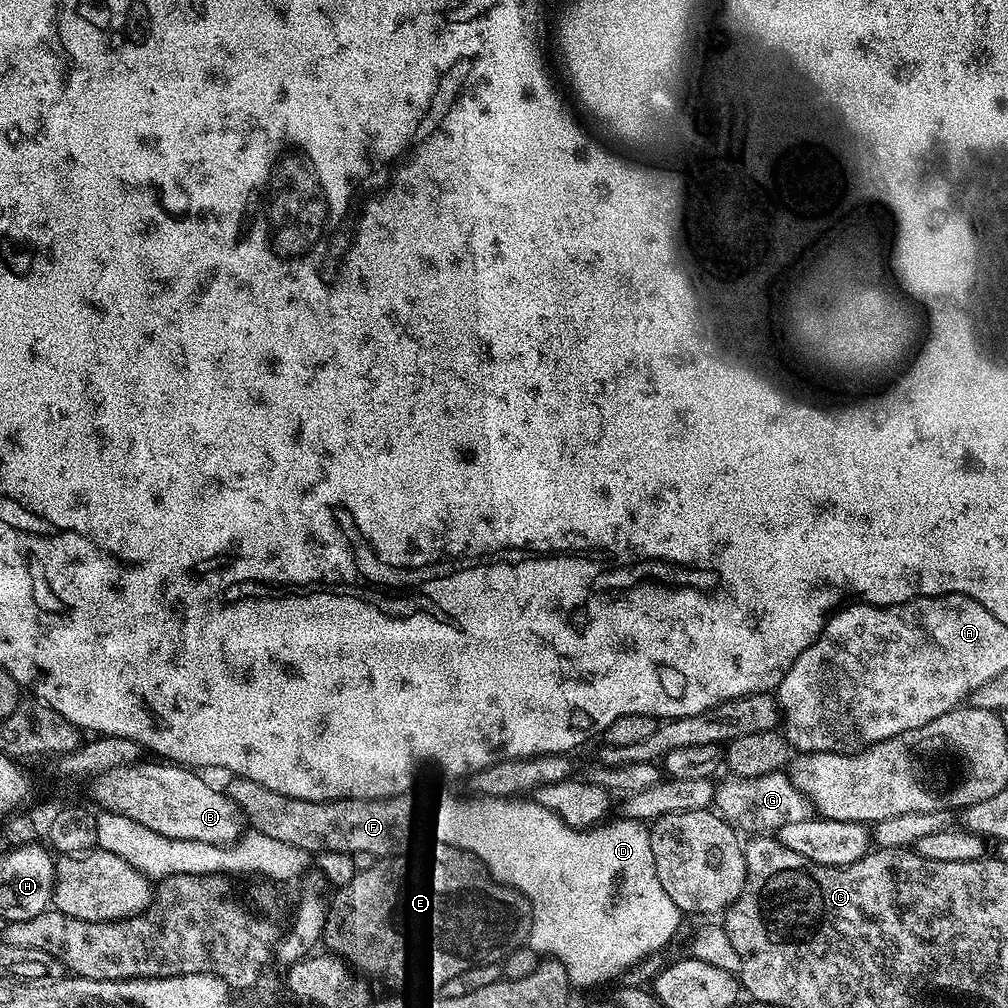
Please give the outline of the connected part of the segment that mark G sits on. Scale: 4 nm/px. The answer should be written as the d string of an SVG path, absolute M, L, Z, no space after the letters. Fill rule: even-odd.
M784 770L762 774L758 778L728 778L724 785L721 783L717 787L714 804L719 815L729 824L741 833L752 832L748 834L772 834L782 826L806 822L814 816L812 801L804 796L798 786L794 786L791 775Z

